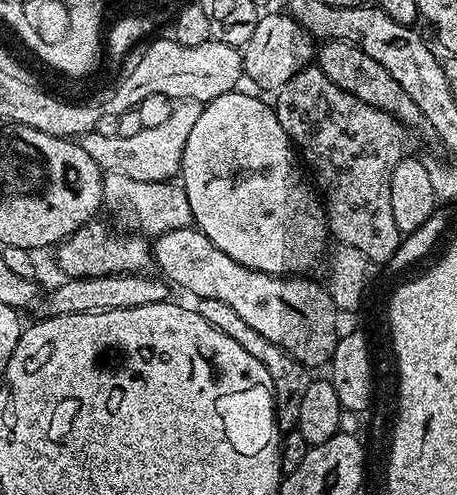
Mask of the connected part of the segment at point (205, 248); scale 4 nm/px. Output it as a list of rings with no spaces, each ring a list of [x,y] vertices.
[[[197,227],[168,229],[166,233],[158,234],[153,241],[153,261],[156,266],[160,265],[163,268],[162,276],[168,282],[176,281],[181,288],[188,289],[191,297],[221,299],[221,303],[229,303],[229,307],[233,307],[233,311],[237,311],[237,315],[241,315],[241,319],[245,319],[245,323],[249,323],[253,331],[265,335],[269,343],[277,343],[277,347],[281,347],[302,365],[326,366],[330,362],[341,336],[341,313],[335,308],[330,293],[320,282],[318,285],[315,281],[306,281],[306,276],[303,275],[280,275],[237,263],[232,257],[225,255],[225,251],[221,251],[221,247],[214,245]]]

